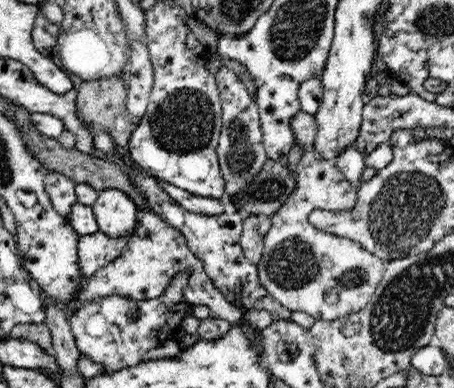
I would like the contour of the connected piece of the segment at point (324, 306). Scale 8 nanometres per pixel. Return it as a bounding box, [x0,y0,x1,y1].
[256,110,385,321]

